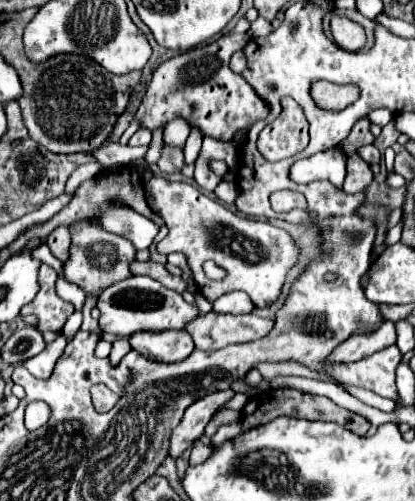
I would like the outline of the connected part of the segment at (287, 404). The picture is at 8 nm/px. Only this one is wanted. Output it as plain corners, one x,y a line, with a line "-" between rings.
281,388
281,390
265,390
265,392
259,392
255,396
251,396
245,404
245,408
241,410
241,424
243,424
243,430
251,430
255,426
263,426
279,416
289,416
289,418
305,418
305,420
329,420
329,422
337,422
341,424
343,428
351,430
353,434
357,436
365,436
365,432
369,430
369,422
355,414
355,412
349,412
345,408
339,408
333,400
325,398
325,396
313,396
313,394
303,394
303,392
297,392
297,390
291,390
291,388

